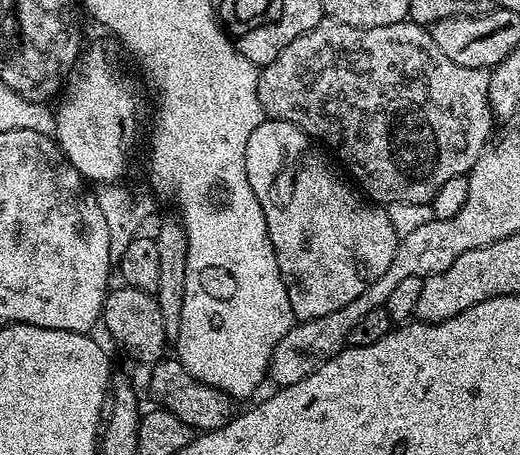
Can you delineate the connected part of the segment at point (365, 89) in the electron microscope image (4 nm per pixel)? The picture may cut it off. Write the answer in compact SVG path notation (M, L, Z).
M323 17L319 25L315 25L315 29L295 37L295 41L291 41L291 45L287 45L287 49L283 49L279 57L275 57L275 61L260 68L257 92L259 105L268 118L287 121L314 141L322 139L345 162L346 169L361 182L360 190L378 205L391 201L432 204L435 193L442 185L456 175L468 176L469 170L480 161L490 142L489 130L492 129L493 123L495 124L495 116L489 108L489 71L483 67L455 65L455 61L451 61L451 57L446 57L439 50L439 45L435 45L432 34L422 24L412 21L378 27L356 27L338 19Z

